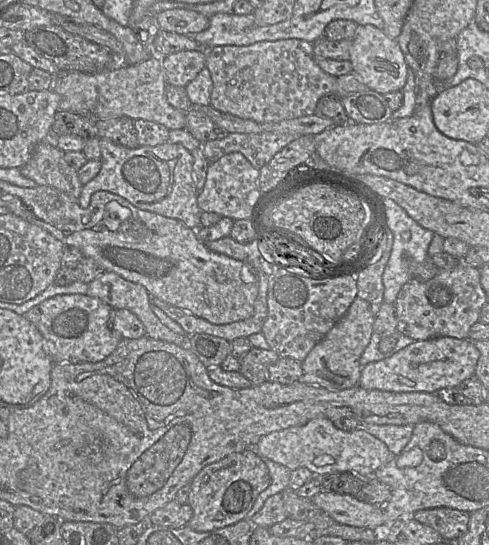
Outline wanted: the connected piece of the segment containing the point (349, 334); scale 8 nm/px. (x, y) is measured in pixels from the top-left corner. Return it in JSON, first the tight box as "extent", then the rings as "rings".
{"extent":[299,297,375,390],"rings":[[[356,297],[346,314],[318,342],[302,362],[303,375],[299,382],[328,390],[345,390],[359,385],[362,365],[360,358],[370,342],[375,315],[367,301]]]}

